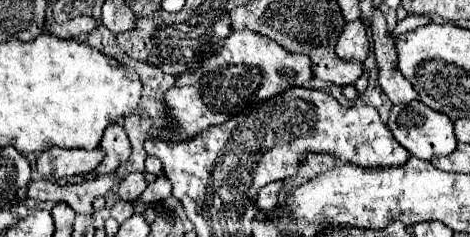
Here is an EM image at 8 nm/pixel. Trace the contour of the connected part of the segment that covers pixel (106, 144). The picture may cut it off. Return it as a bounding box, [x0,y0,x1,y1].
[95,123,131,174]

